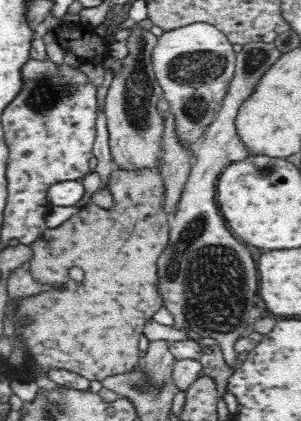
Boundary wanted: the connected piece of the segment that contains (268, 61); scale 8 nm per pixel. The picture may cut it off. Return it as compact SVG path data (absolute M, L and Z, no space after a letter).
M255 42L245 44L241 51L236 53L236 67L233 79L230 81L227 94L223 99L220 110L217 112L214 123L209 125L208 131L201 142L195 146L195 160L192 163L185 189L181 193L181 199L177 203L177 209L169 218L170 233L169 243L163 249L163 253L158 257L157 274L159 274L159 283L157 290L161 294L161 303L166 306L174 318L174 325L177 328L187 328L189 331L195 331L200 337L212 337L217 341L223 354L225 363L233 370L241 367L242 362L238 359L237 350L233 347L235 341L243 337L247 331L250 331L253 319L249 317L247 309L253 309L255 303L251 301L258 291L257 269L255 269L255 261L249 249L239 243L227 229L225 219L219 215L219 209L215 205L216 181L224 169L241 161L245 157L250 156L247 145L241 137L237 136L236 118L238 110L247 99L253 95L259 79L271 69L271 65L281 57L282 53L277 49L273 42Z

